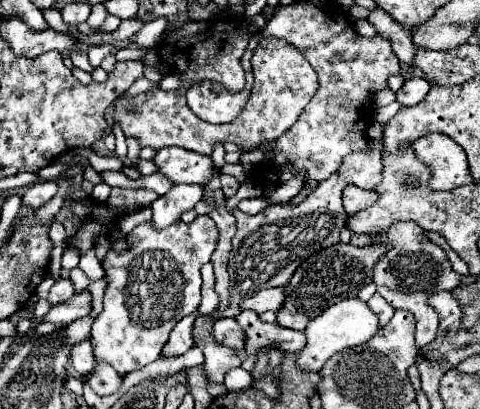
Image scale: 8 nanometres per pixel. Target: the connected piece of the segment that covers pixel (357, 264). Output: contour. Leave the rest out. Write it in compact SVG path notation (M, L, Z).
M335 244L325 250L319 250L307 262L303 262L291 282L285 286L287 288L287 300L283 304L283 310L277 312L279 324L291 330L305 330L307 322L315 316L319 316L327 306L333 306L335 302L341 302L345 298L355 298L357 292L373 282L373 266L377 260L389 250L385 244L377 246L367 246L367 248L357 248L353 244Z

